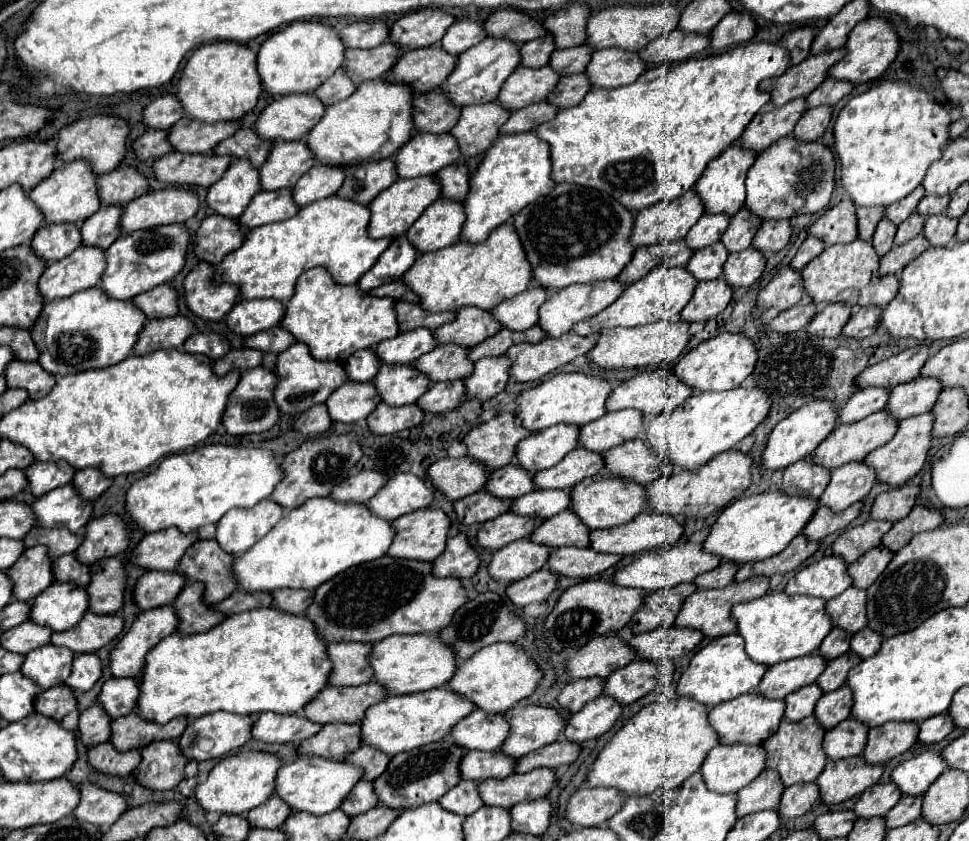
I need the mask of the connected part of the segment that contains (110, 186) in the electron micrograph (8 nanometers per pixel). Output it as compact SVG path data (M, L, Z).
M117 168L97 178L101 206L125 206L147 192L147 180L133 168Z

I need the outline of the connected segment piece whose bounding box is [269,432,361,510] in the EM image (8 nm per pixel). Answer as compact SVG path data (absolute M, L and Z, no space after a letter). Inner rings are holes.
M353 432L351 434L331 434L321 440L305 442L283 458L283 462L279 466L283 472L283 482L279 482L279 486L275 486L269 500L277 502L285 510L293 510L293 508L303 506L309 498L329 496L331 488L349 476L349 472L353 470L353 466L357 464L359 458L361 458L361 448L359 448L357 436Z

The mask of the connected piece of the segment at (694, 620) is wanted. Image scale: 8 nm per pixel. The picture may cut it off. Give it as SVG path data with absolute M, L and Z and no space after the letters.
M755 576L741 584L729 584L725 588L717 588L717 590L697 590L683 602L679 616L675 618L675 626L699 630L703 634L703 638L707 638L707 640L733 634L735 622L731 622L731 606L739 604L739 602L751 602L755 598L761 598L767 590L769 590L769 578L763 578L763 576Z

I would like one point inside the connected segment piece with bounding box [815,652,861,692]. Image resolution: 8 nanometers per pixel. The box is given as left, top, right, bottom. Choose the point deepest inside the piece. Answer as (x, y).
(833, 676)

